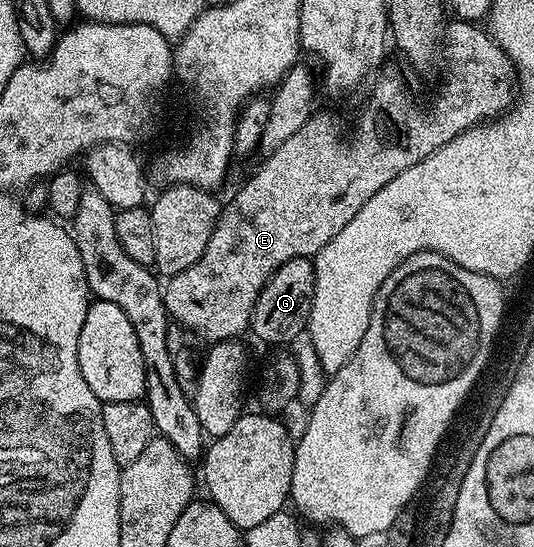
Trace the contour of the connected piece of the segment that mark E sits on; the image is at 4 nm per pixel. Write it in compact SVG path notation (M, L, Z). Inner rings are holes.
M458 18L452 21L445 28L447 73L439 88L439 97L428 106L427 112L411 97L401 77L376 75L375 85L367 96L367 108L360 110L355 133L348 138L347 144L343 141L342 130L329 117L312 114L297 134L292 134L284 144L277 146L277 150L266 153L264 160L267 161L248 178L247 185L228 204L226 201L202 258L189 266L189 270L181 270L181 274L166 281L162 289L163 301L168 317L178 327L208 342L242 337L242 332L250 329L251 315L261 290L273 273L285 266L285 262L319 252L335 234L353 222L353 214L357 214L357 210L361 210L361 206L365 206L385 182L393 182L401 170L417 166L417 162L429 158L429 154L457 138L457 134L467 128L488 123L511 107L517 96L517 73L505 50L501 50L501 46L497 46L495 39L478 23Z

